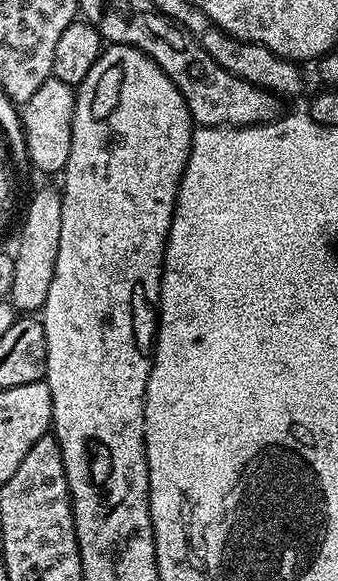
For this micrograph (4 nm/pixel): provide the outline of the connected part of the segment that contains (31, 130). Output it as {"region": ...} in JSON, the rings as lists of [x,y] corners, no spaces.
{"region":[[[54,76],[47,78],[29,100],[21,104],[18,111],[23,126],[23,143],[27,149],[30,165],[43,174],[62,175],[67,168],[71,141],[73,140],[73,116],[75,115],[76,87],[57,80]]]}

